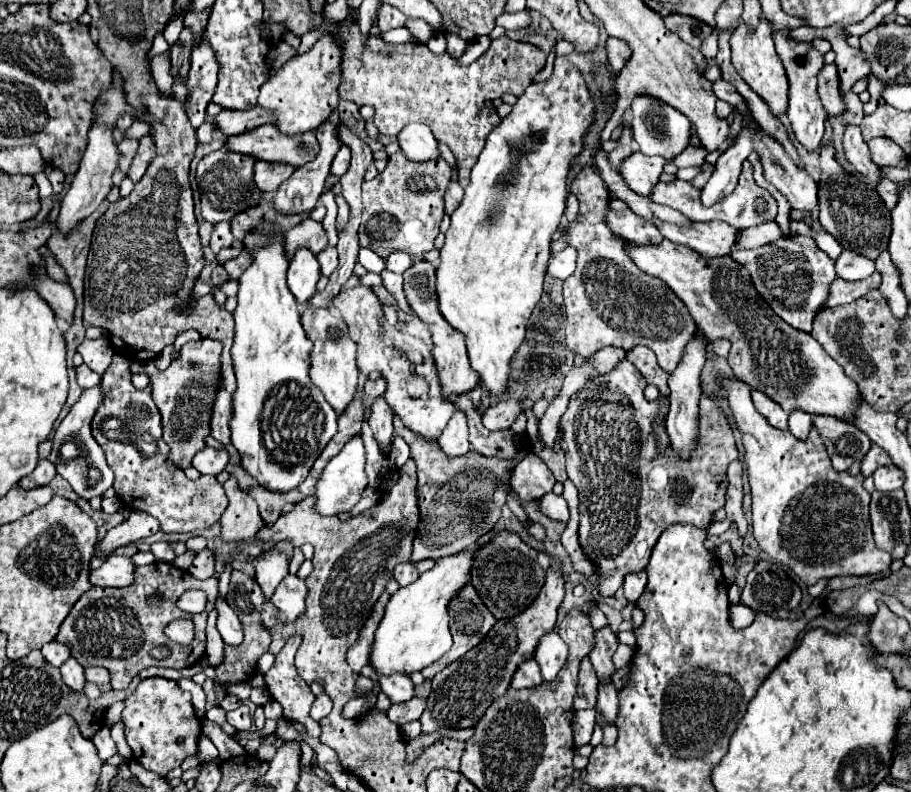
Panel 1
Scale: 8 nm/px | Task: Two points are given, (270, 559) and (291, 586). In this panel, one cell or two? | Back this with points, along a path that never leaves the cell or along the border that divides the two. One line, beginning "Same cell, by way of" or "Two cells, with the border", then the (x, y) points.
Two cells, with the border (269, 601), (270, 597), (272, 597), (273, 595), (273, 592), (276, 590), (276, 587), (286, 578), (286, 575), (289, 574)

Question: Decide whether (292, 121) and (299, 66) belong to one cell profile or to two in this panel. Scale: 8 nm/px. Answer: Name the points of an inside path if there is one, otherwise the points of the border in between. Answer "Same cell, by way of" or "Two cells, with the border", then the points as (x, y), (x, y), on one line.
Same cell, by way of (304, 90)

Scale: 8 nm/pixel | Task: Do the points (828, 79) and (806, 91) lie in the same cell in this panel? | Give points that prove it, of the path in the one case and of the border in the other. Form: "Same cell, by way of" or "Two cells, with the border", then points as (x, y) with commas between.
Two cells, with the border (825, 66), (822, 67), (817, 76), (817, 92), (826, 113), (830, 117)

